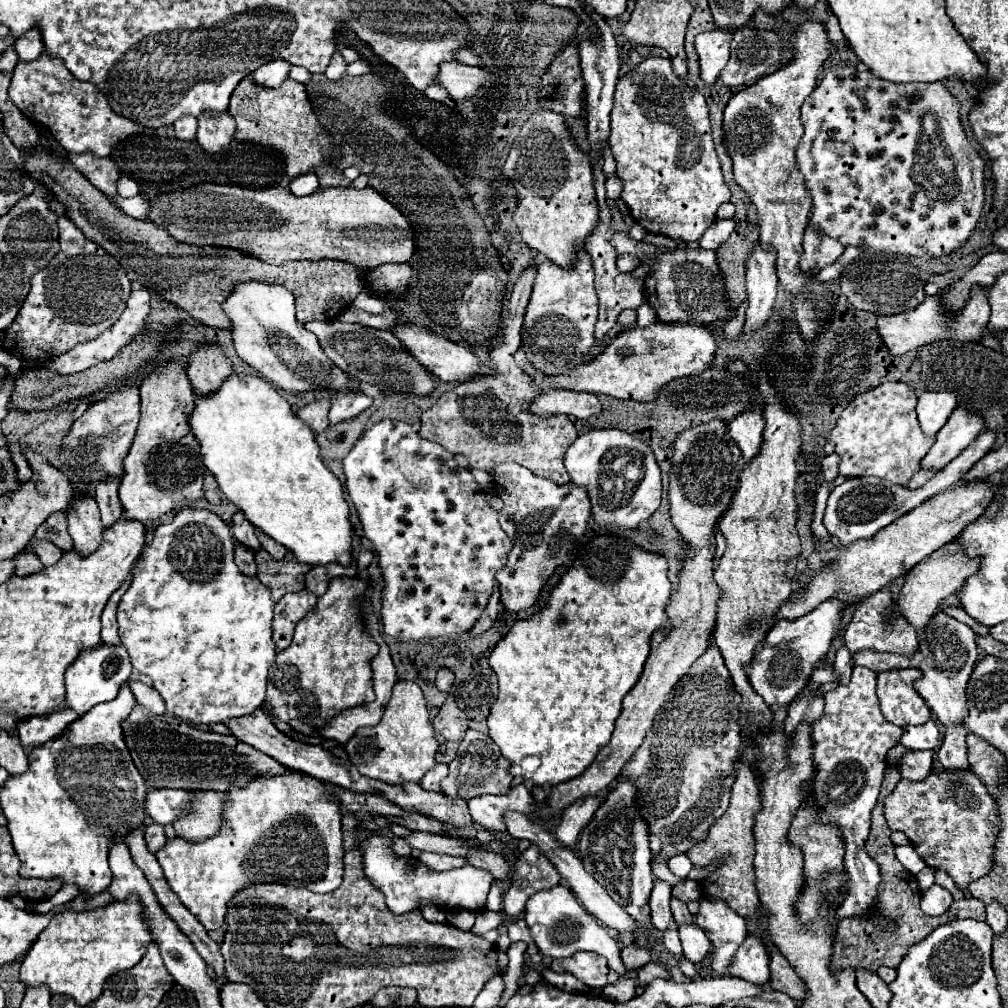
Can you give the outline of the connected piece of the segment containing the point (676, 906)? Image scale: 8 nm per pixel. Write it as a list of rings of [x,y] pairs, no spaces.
[[[672,898],[672,914],[674,914],[674,920],[678,924],[684,924],[684,922],[692,922],[694,920],[694,916],[688,912],[686,904],[682,900],[678,900],[678,898]]]

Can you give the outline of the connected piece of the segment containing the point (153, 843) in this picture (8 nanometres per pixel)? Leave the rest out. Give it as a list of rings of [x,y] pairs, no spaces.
[[[150,824],[146,826],[144,830],[144,840],[146,840],[146,846],[152,854],[156,854],[160,848],[164,848],[166,844],[166,834],[164,834],[164,828],[158,826],[158,824]]]

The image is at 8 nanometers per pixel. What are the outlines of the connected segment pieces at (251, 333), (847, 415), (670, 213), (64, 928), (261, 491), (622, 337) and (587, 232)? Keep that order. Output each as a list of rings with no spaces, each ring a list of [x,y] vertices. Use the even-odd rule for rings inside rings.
[[[242,282],[236,286],[236,290],[230,294],[228,302],[224,304],[226,314],[232,320],[232,338],[234,338],[234,348],[238,356],[250,364],[254,370],[258,370],[266,380],[270,380],[274,386],[288,394],[308,394],[314,390],[332,390],[332,392],[342,392],[348,390],[348,374],[340,370],[330,358],[324,354],[320,342],[312,332],[308,332],[298,320],[294,312],[294,296],[288,292],[284,286],[278,284],[264,284],[264,282]]]
[[[886,382],[856,396],[840,414],[830,432],[834,452],[840,456],[840,474],[846,478],[878,476],[892,484],[908,484],[920,460],[934,444],[934,436],[924,436],[916,420],[914,388],[902,382]]]
[[[648,58],[618,80],[610,120],[610,148],[618,164],[618,174],[624,180],[622,200],[630,208],[634,222],[652,234],[682,238],[686,242],[700,240],[714,224],[718,206],[730,202],[730,190],[722,178],[720,160],[712,144],[704,96],[688,88],[688,84],[674,74],[668,58]]]
[[[135,894],[128,896],[123,901],[116,900],[110,906],[98,908],[98,910],[58,912],[50,920],[50,924],[40,932],[40,936],[30,946],[30,950],[26,952],[22,966],[20,966],[20,982],[24,986],[48,986],[50,994],[66,994],[66,996],[74,998],[74,1002],[78,1006],[86,1006],[102,994],[104,982],[110,976],[114,976],[122,970],[128,970],[142,960],[142,956],[146,952],[146,944],[152,940],[146,928],[148,926],[142,916],[142,907],[135,905]]]
[[[250,374],[228,376],[216,394],[194,398],[190,428],[200,442],[206,468],[214,474],[224,496],[244,512],[248,522],[292,550],[298,562],[310,568],[326,566],[330,562],[352,566],[354,528],[342,484],[322,464],[312,430],[306,424],[300,424],[288,400],[280,396],[272,384]]]
[[[654,322],[646,328],[620,332],[594,362],[588,362],[572,372],[564,372],[562,376],[548,376],[548,382],[576,392],[608,394],[620,400],[650,402],[656,400],[660,390],[672,380],[704,374],[714,360],[716,348],[718,344],[714,332],[706,326]]]
[[[538,110],[526,120],[504,164],[504,176],[512,180],[518,192],[520,202],[514,212],[514,222],[524,242],[542,252],[556,266],[572,268],[578,248],[594,234],[600,216],[590,160],[570,140],[562,114]],[[518,142],[524,142],[524,152],[514,150]]]

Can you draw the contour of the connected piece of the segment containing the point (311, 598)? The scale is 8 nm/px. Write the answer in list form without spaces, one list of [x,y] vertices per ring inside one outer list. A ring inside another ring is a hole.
[[[308,590],[302,592],[290,592],[284,594],[282,600],[276,604],[274,608],[274,642],[276,642],[276,650],[284,650],[290,646],[292,642],[292,634],[294,634],[294,626],[300,618],[306,616],[306,612],[310,612],[316,606],[316,596]]]

